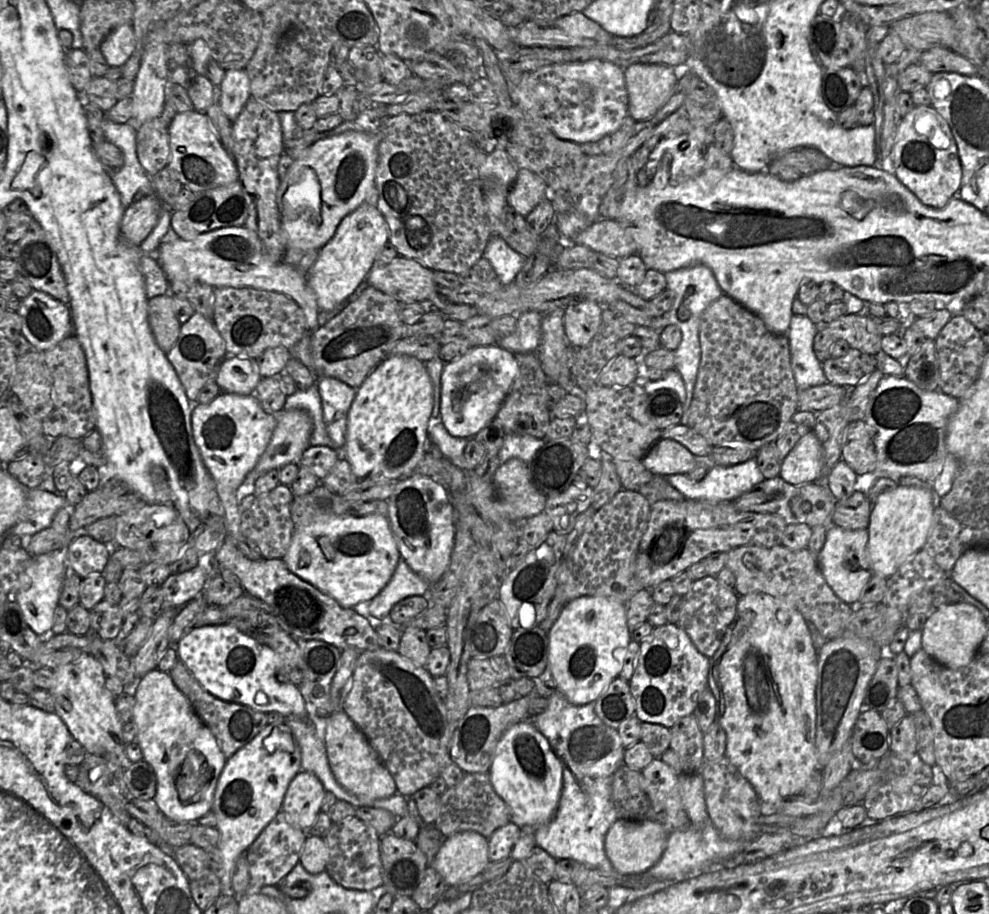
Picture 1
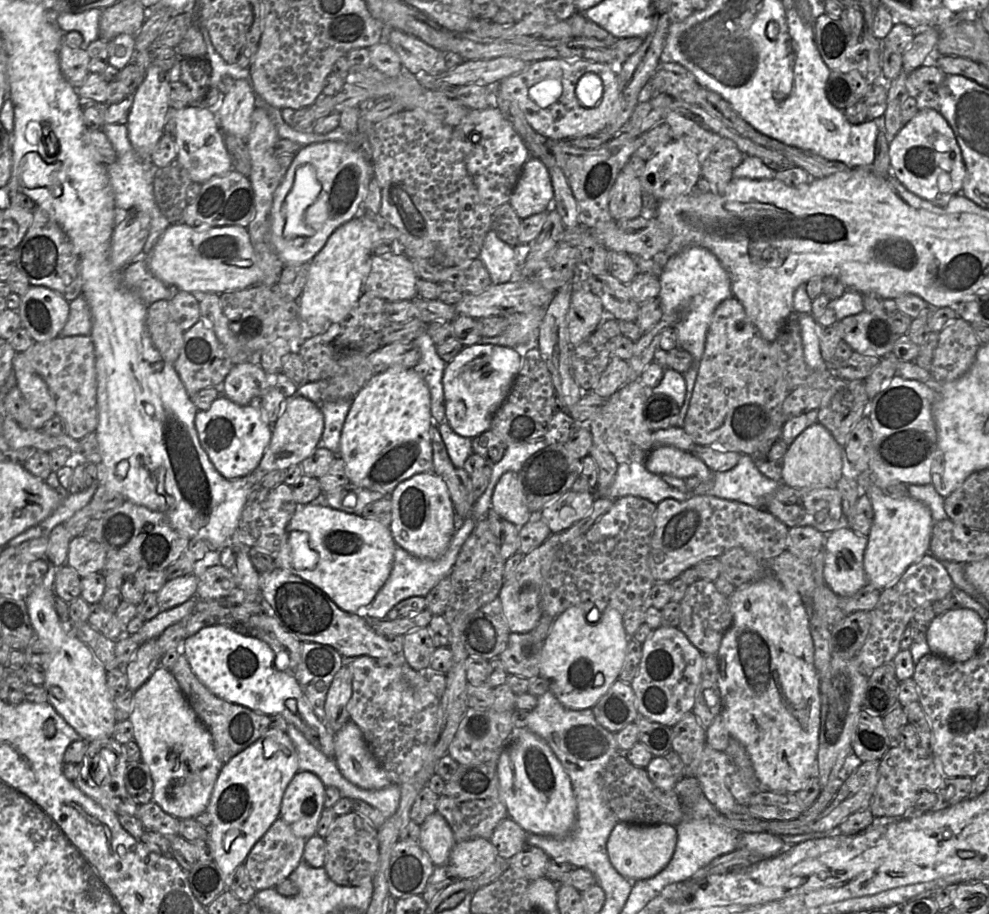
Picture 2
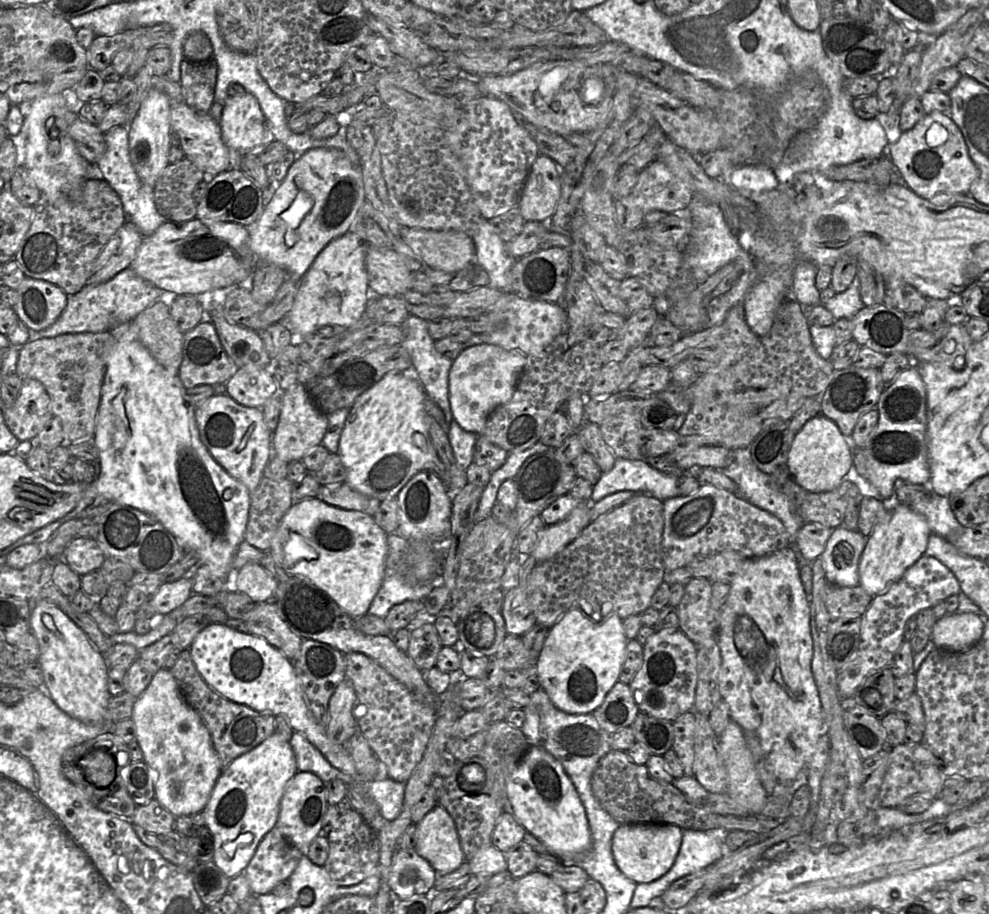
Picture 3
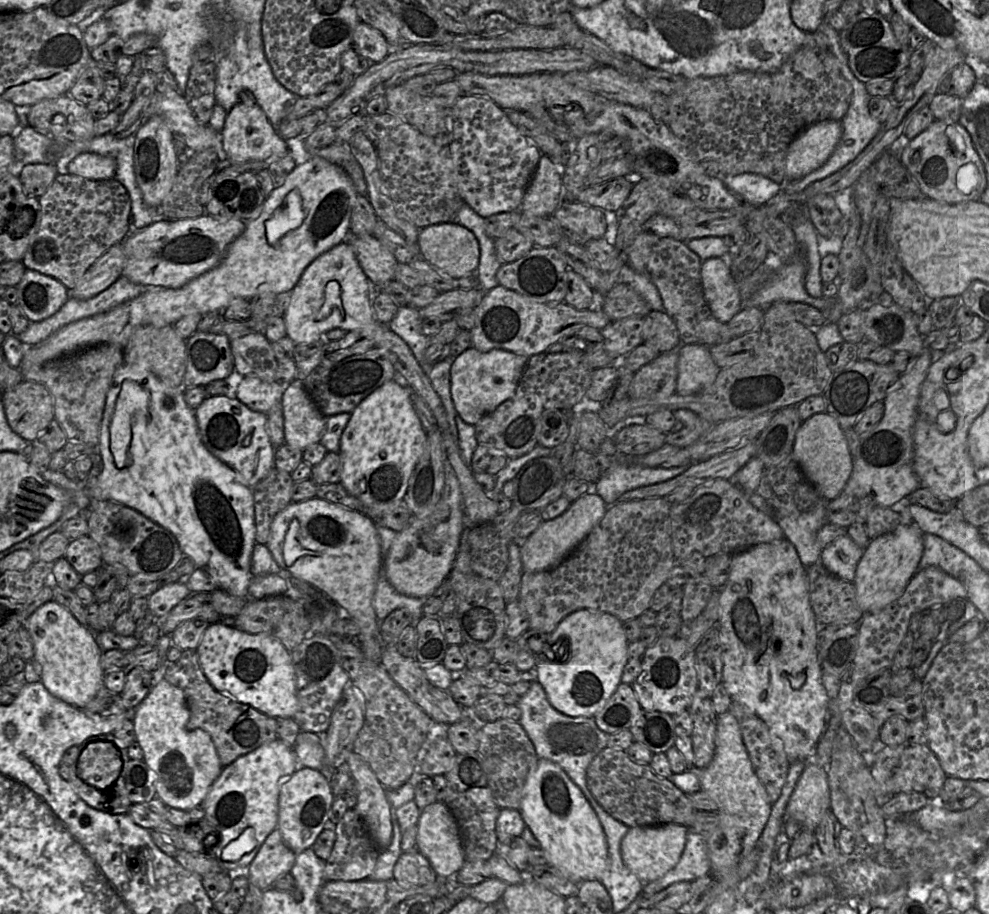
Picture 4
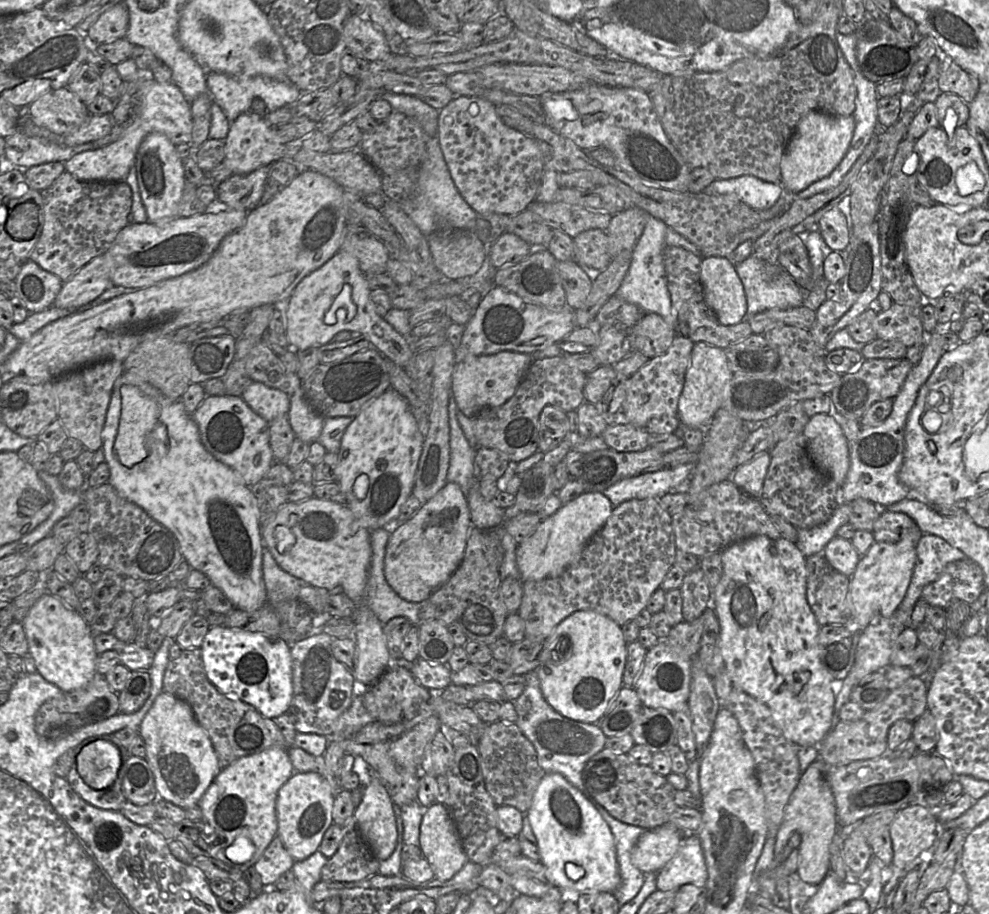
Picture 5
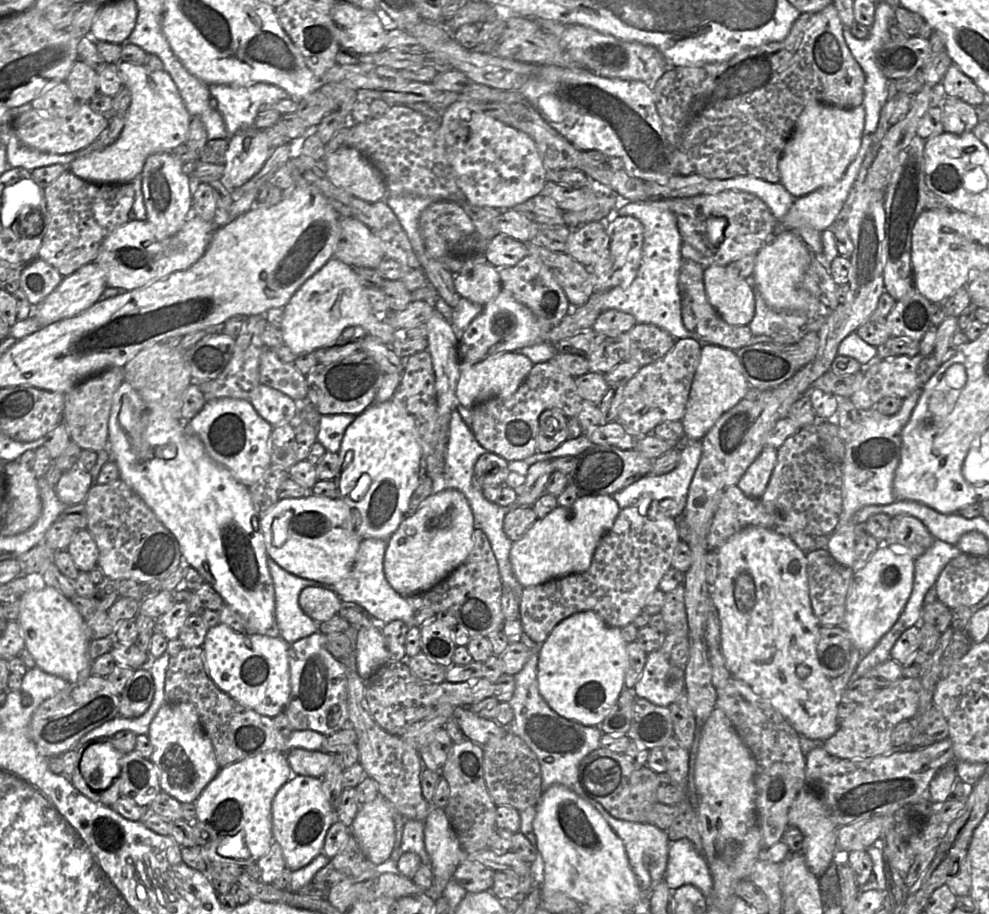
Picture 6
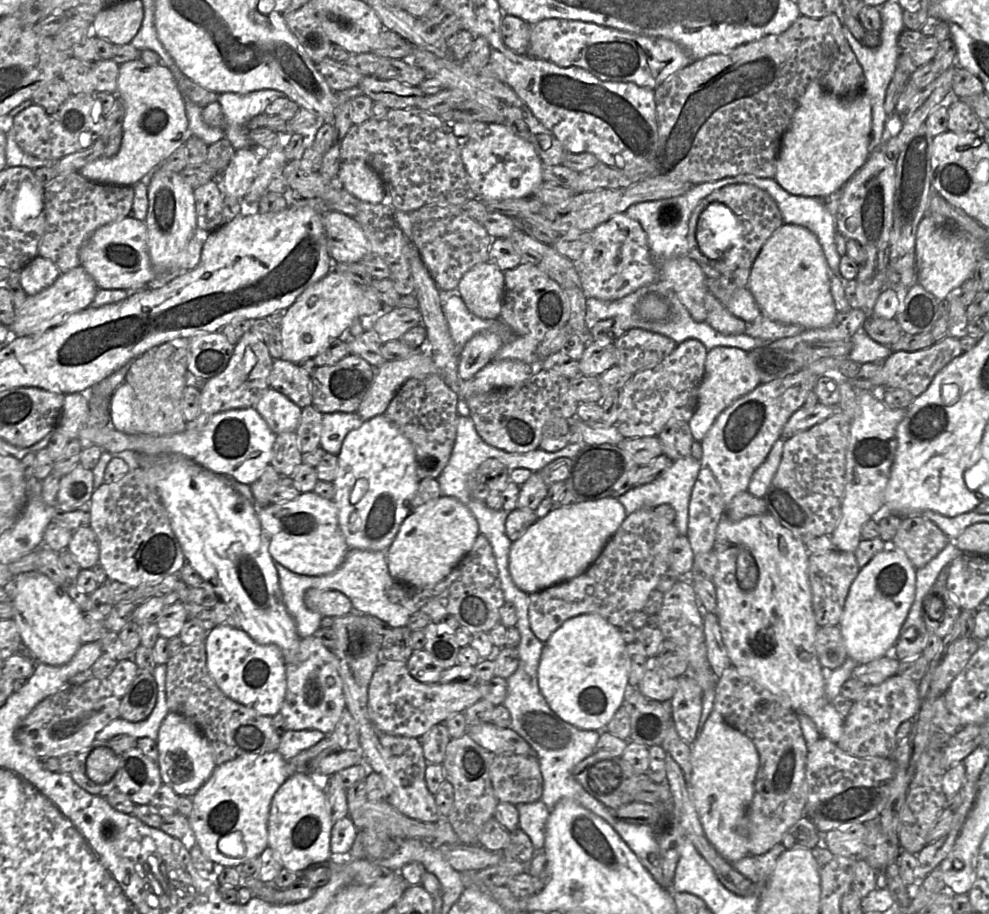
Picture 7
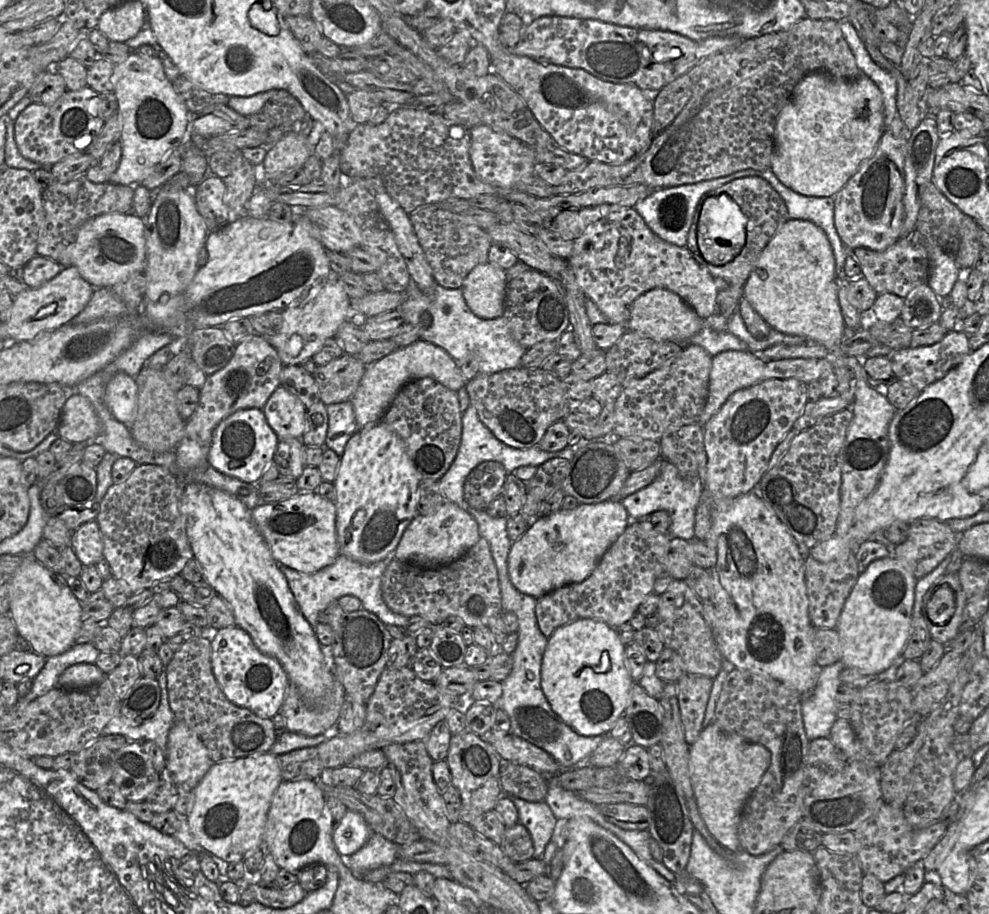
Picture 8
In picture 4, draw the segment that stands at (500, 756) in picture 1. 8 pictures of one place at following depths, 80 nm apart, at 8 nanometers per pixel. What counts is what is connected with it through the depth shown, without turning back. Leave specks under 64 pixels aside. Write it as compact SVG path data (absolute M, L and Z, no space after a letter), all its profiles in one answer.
M538 759L526 777L519 811L539 841L548 865L578 884L586 880L599 881L608 858L605 832L582 791L559 765Z

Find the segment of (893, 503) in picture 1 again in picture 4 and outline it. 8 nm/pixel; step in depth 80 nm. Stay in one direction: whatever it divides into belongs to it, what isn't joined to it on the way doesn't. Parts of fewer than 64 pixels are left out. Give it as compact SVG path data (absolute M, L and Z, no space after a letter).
M912 522L900 524L892 532L871 539L857 564L853 585L863 613L875 613L898 599L918 570L923 554L923 533Z

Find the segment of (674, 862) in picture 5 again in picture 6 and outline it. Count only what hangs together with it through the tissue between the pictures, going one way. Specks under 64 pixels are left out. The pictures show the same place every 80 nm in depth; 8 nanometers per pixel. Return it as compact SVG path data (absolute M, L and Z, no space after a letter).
M687 838L670 842L663 880L670 890L693 885L706 898L712 890L712 878L705 858Z

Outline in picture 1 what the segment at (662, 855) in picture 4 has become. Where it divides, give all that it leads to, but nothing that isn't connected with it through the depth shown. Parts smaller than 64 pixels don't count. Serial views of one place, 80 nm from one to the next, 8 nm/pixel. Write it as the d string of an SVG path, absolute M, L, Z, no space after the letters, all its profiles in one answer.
M617 819L606 834L605 852L613 868L620 874L639 874L659 861L667 847L668 837L669 833L659 822Z

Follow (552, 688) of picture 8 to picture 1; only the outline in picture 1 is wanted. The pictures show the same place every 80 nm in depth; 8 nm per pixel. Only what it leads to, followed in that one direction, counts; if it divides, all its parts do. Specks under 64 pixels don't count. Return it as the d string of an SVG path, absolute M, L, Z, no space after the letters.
M581 596L564 605L548 632L548 668L557 688L575 705L594 702L619 676L632 640L625 604L604 596Z

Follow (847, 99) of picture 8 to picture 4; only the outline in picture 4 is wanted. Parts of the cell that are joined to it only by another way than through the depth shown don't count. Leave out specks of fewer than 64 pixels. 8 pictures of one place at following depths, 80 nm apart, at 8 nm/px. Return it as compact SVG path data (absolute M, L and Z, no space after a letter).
M825 120L801 130L786 155L786 179L797 180L820 168L831 156L842 136L839 120Z

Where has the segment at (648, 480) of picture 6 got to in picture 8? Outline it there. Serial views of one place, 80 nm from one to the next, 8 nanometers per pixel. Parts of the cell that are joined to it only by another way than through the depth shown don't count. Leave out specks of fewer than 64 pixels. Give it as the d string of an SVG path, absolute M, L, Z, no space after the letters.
M662 459L661 471L658 477L647 487L621 500L631 520L645 519L650 514L664 510L671 517L669 534L671 538L681 538L691 541L695 538L694 525L696 508L699 504L703 484L699 476L696 479L683 479L675 465Z

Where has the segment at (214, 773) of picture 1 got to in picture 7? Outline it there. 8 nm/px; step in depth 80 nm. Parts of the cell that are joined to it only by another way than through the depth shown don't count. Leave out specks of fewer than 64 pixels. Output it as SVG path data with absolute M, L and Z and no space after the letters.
M170 711L167 714L159 728L156 744L162 783L179 796L192 797L217 767L209 741L191 720L180 713Z

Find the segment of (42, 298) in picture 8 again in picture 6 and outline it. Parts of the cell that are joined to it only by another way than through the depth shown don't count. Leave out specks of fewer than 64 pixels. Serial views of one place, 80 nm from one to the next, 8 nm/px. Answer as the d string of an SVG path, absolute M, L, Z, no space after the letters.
M95 263L85 264L63 277L57 288L33 309L43 327L74 317L93 306L107 287L104 271Z

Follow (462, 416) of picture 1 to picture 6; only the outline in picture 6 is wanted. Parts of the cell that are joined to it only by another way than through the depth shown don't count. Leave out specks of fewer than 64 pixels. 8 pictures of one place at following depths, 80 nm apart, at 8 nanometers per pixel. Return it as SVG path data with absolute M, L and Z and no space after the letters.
M504 352L488 357L460 371L456 385L456 398L459 404L472 409L476 404L490 398L512 396L530 373L534 363L520 352Z

